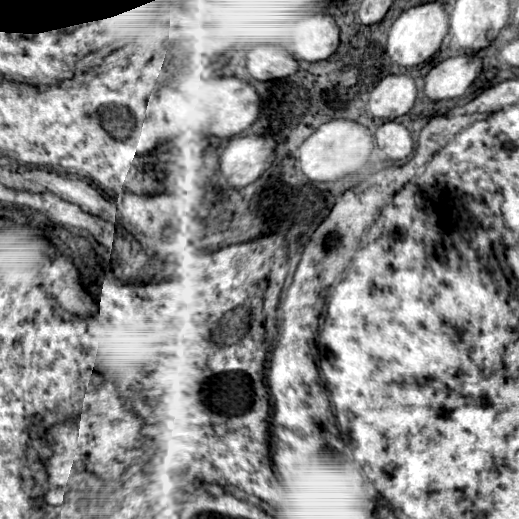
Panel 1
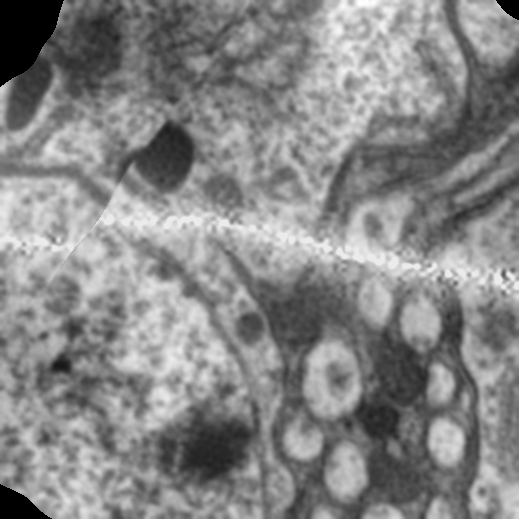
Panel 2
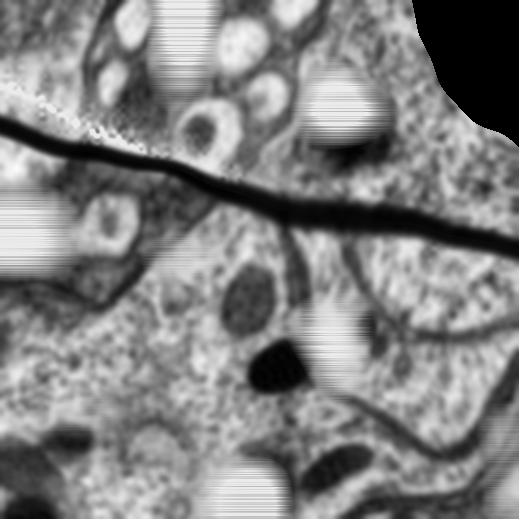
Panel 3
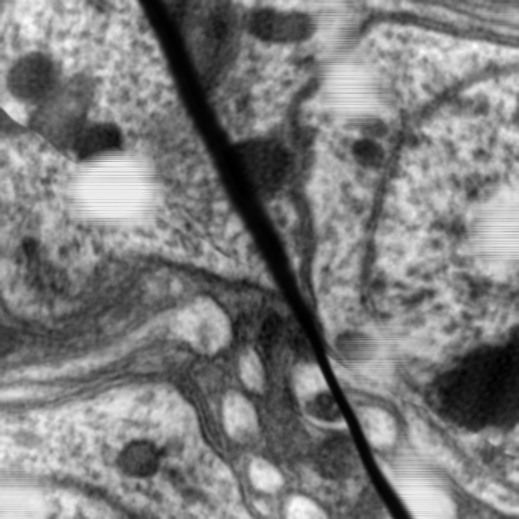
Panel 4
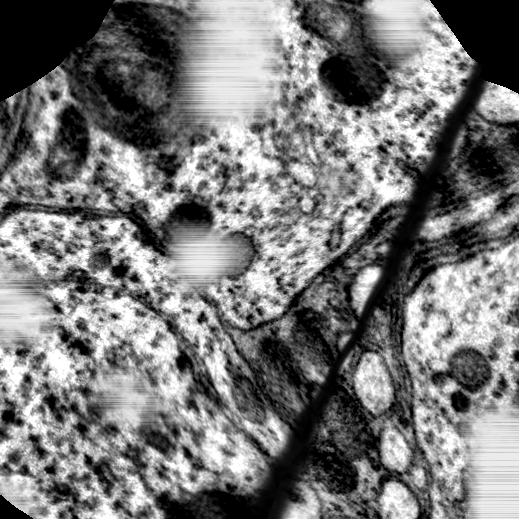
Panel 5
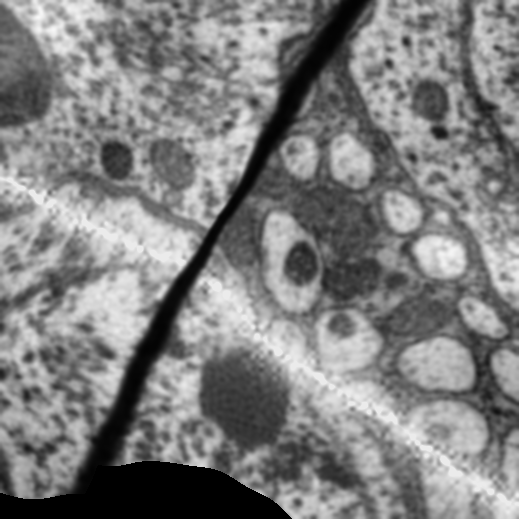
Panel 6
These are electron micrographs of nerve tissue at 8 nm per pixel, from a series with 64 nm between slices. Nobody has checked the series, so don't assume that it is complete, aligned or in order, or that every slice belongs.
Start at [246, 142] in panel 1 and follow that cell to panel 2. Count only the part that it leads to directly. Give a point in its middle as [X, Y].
[377, 303]

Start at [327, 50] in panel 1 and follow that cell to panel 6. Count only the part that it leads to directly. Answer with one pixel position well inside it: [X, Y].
[442, 257]

